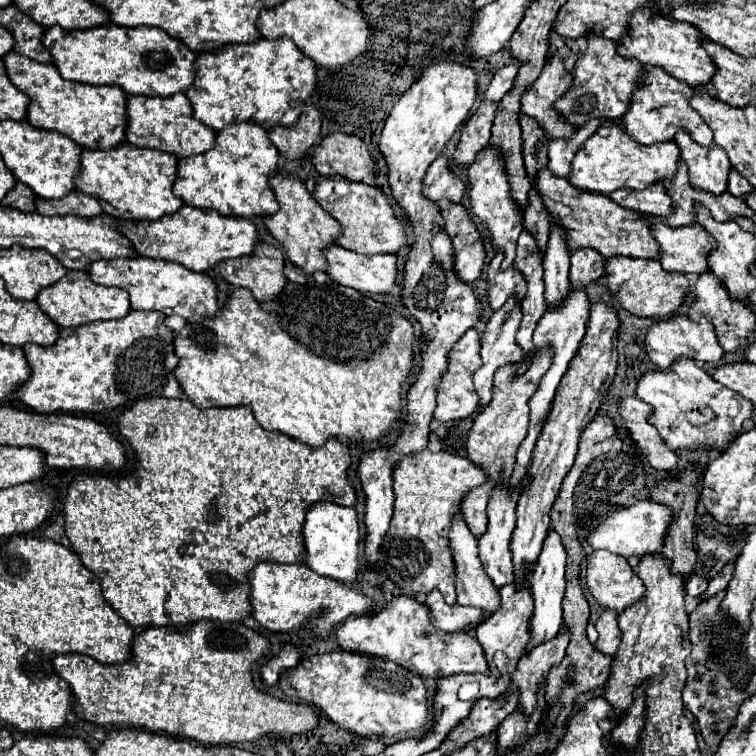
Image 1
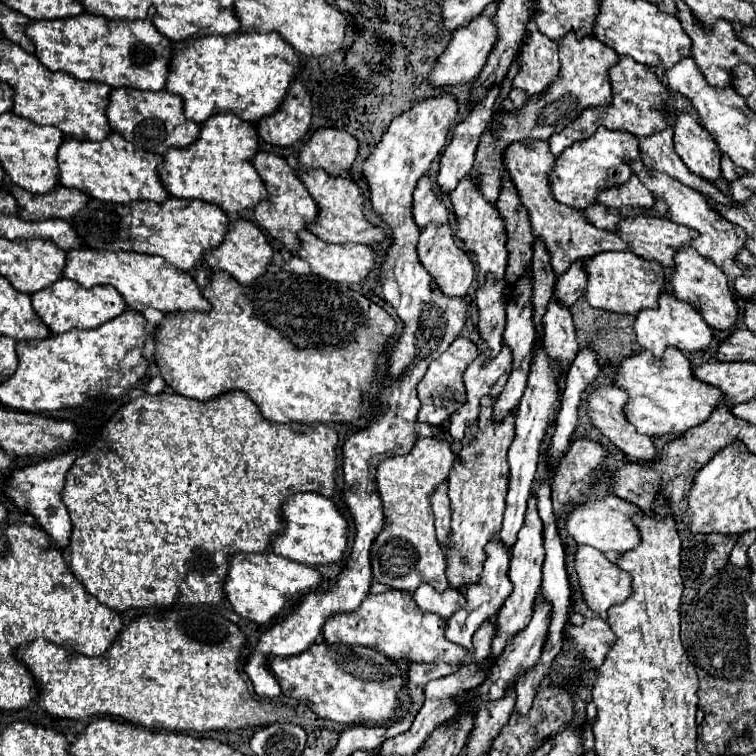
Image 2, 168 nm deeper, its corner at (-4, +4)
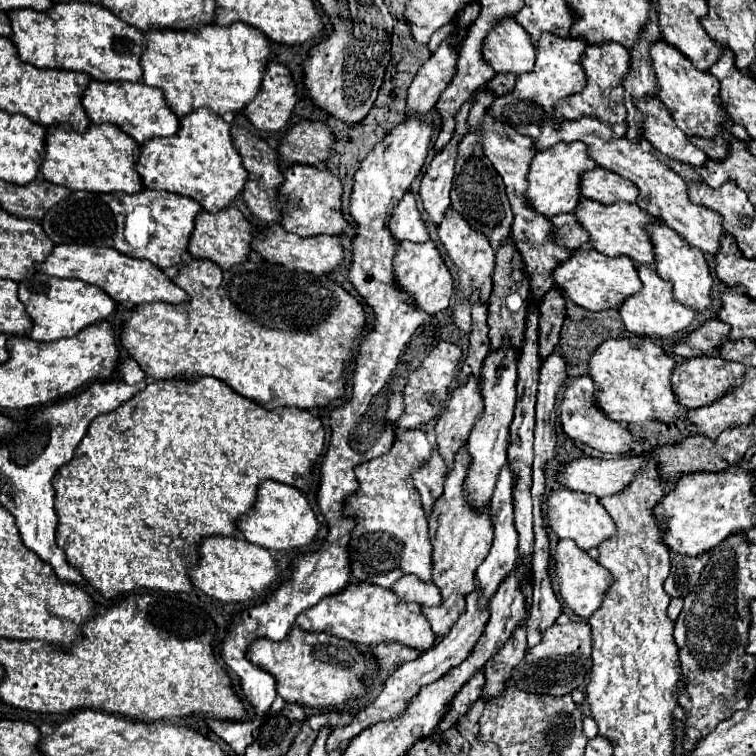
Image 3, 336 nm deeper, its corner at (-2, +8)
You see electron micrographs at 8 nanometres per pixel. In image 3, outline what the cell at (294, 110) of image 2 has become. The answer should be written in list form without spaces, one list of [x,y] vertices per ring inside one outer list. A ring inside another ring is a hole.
[[[273,60],[267,66],[259,96],[243,108],[243,114],[257,130],[279,132],[289,124],[295,100],[295,84],[289,70]]]

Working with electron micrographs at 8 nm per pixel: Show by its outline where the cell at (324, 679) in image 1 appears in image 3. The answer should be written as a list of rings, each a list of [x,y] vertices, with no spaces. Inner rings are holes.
[[[295,626],[287,634],[287,640],[281,642],[257,638],[247,648],[247,660],[261,670],[267,670],[277,682],[277,694],[291,704],[329,710],[341,706],[349,698],[361,698],[367,694],[367,688],[361,682],[367,662],[365,654],[361,654],[351,642],[331,634],[305,632]]]

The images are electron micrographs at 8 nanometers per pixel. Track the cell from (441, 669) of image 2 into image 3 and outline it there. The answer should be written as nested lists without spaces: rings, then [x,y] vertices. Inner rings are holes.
[[[471,592],[471,594],[467,596],[467,610],[465,610],[463,616],[459,616],[459,620],[453,624],[449,636],[443,638],[443,640],[439,640],[439,642],[435,644],[435,648],[423,652],[419,658],[415,658],[415,660],[411,660],[411,662],[399,662],[399,664],[397,664],[397,668],[395,668],[395,670],[389,674],[389,678],[385,680],[383,690],[381,690],[381,694],[375,698],[375,702],[371,702],[367,708],[363,708],[347,726],[335,728],[335,730],[331,732],[331,736],[329,736],[329,740],[327,740],[329,750],[339,748],[343,742],[351,740],[355,734],[359,734],[361,730],[365,730],[367,726],[371,726],[371,724],[375,724],[375,722],[391,720],[391,718],[395,718],[395,716],[401,716],[401,714],[405,712],[405,708],[407,708],[407,702],[421,690],[421,686],[427,686],[427,684],[439,680],[443,674],[447,674],[451,668],[459,666],[459,664],[467,658],[467,654],[469,654],[471,648],[477,644],[477,640],[479,640],[479,636],[481,636],[481,632],[483,632],[483,624],[487,624],[487,620],[489,620],[489,612],[477,608],[477,598],[479,598],[477,592]]]

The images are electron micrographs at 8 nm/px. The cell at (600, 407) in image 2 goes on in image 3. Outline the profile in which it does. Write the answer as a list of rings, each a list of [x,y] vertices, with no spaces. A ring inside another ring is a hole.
[[[589,376],[575,378],[567,384],[563,402],[559,406],[559,412],[561,412],[559,420],[561,420],[561,428],[563,428],[565,436],[575,442],[583,442],[605,454],[627,454],[629,444],[631,444],[631,434],[619,422],[613,422],[607,416],[603,416],[603,412],[595,404],[593,392],[595,392],[595,384]]]

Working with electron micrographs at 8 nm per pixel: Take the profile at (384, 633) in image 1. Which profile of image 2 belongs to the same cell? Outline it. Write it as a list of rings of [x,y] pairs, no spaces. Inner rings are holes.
[[[387,590],[381,594],[369,594],[363,604],[349,614],[335,614],[323,626],[325,640],[329,644],[359,644],[373,648],[391,660],[405,662],[445,662],[453,666],[467,666],[473,660],[473,650],[465,652],[459,644],[445,638],[445,622],[429,612],[421,612],[413,604],[413,594],[405,590]]]

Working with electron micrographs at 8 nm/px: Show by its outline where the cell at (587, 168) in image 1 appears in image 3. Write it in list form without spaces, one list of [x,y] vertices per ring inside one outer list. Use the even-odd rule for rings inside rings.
[[[571,142],[571,144],[555,144],[553,148],[545,152],[537,152],[537,156],[531,160],[531,168],[527,174],[527,192],[525,200],[527,206],[533,208],[537,214],[553,218],[557,214],[573,212],[581,194],[579,194],[579,176],[585,170],[593,170],[595,162],[587,154],[587,146],[583,142]]]

